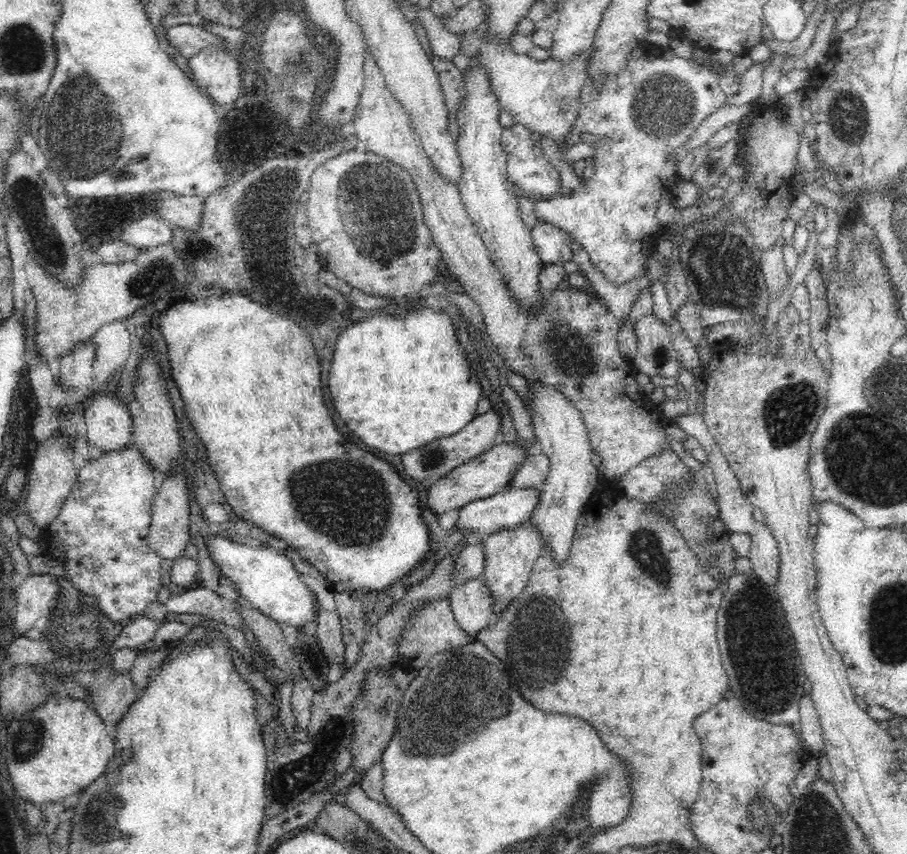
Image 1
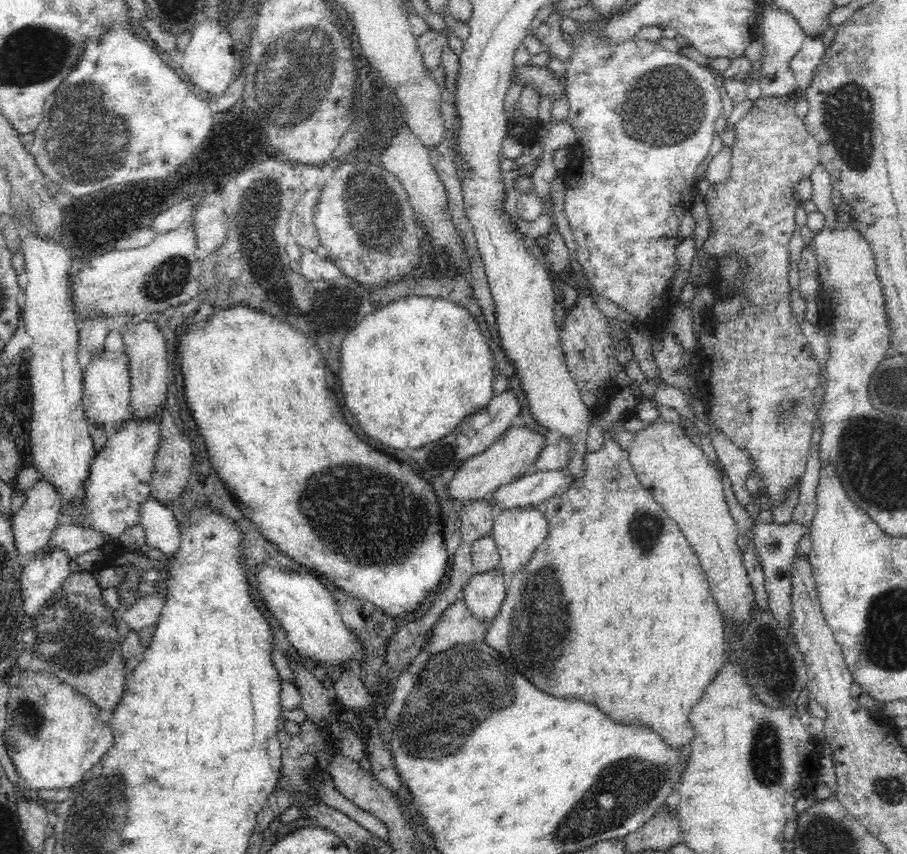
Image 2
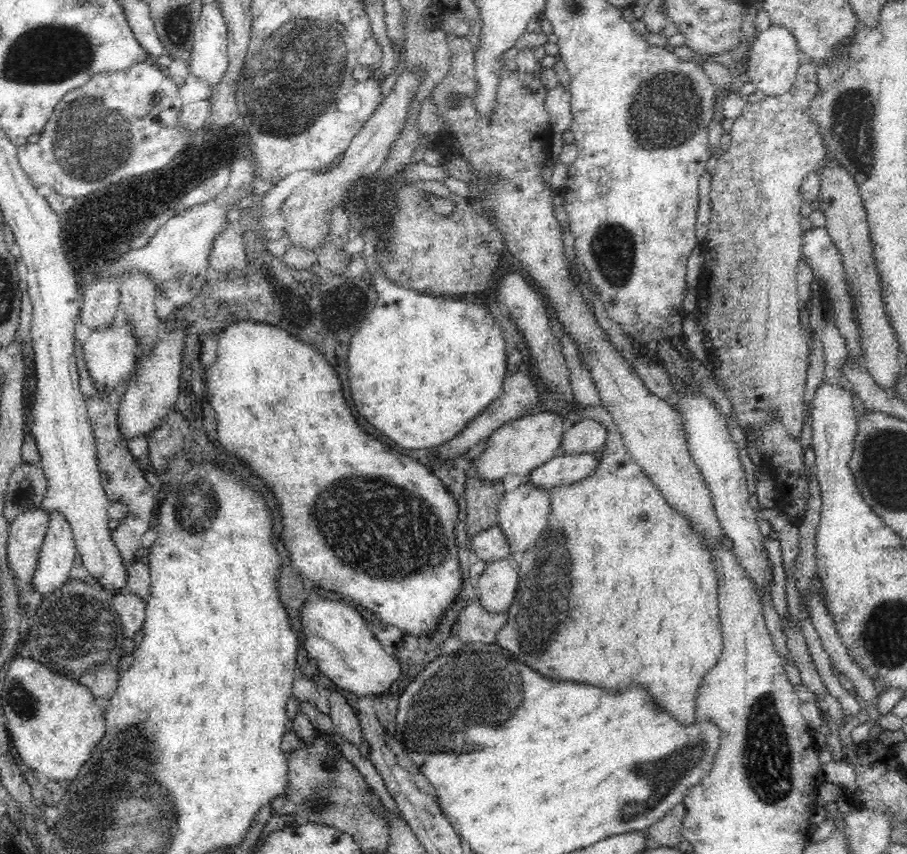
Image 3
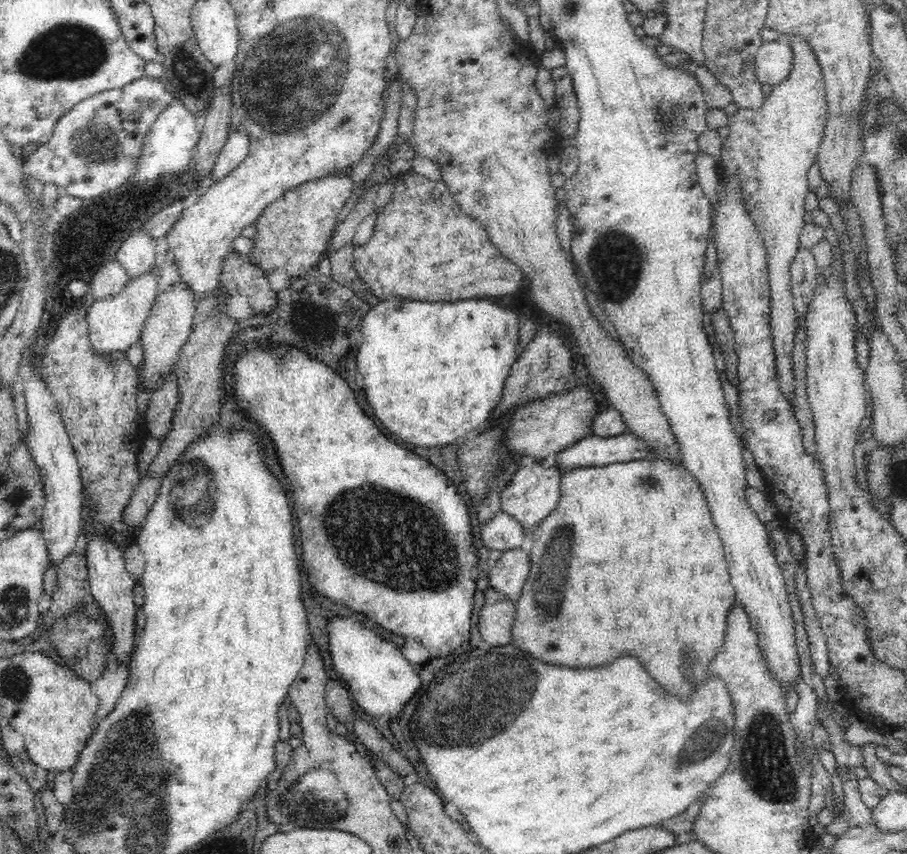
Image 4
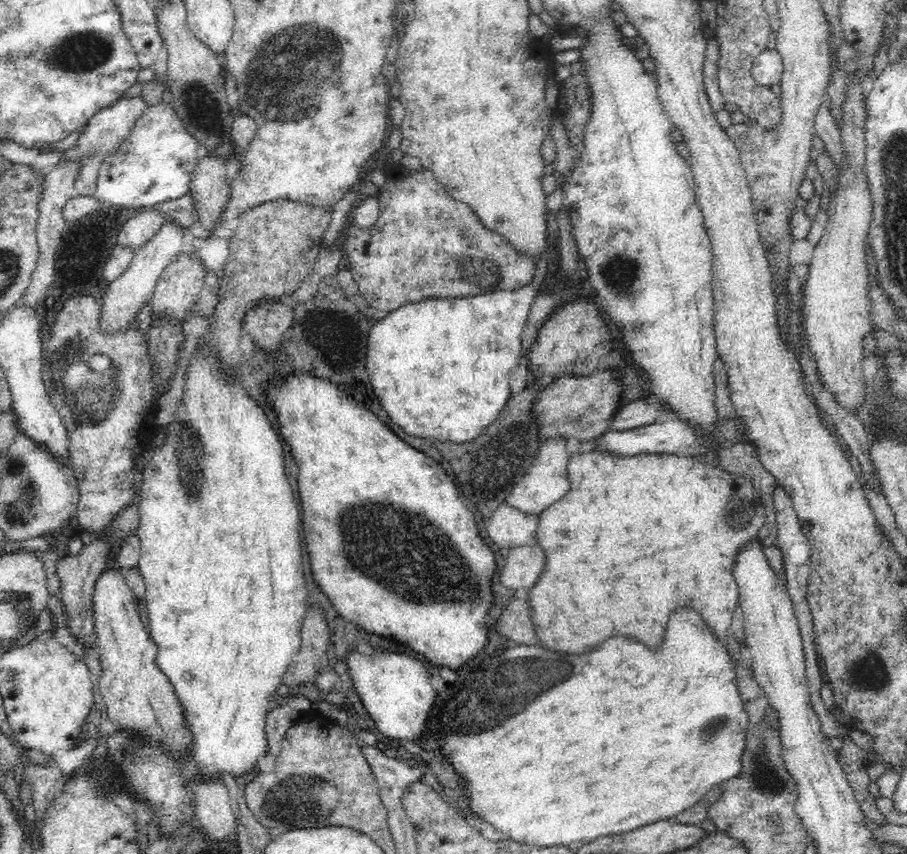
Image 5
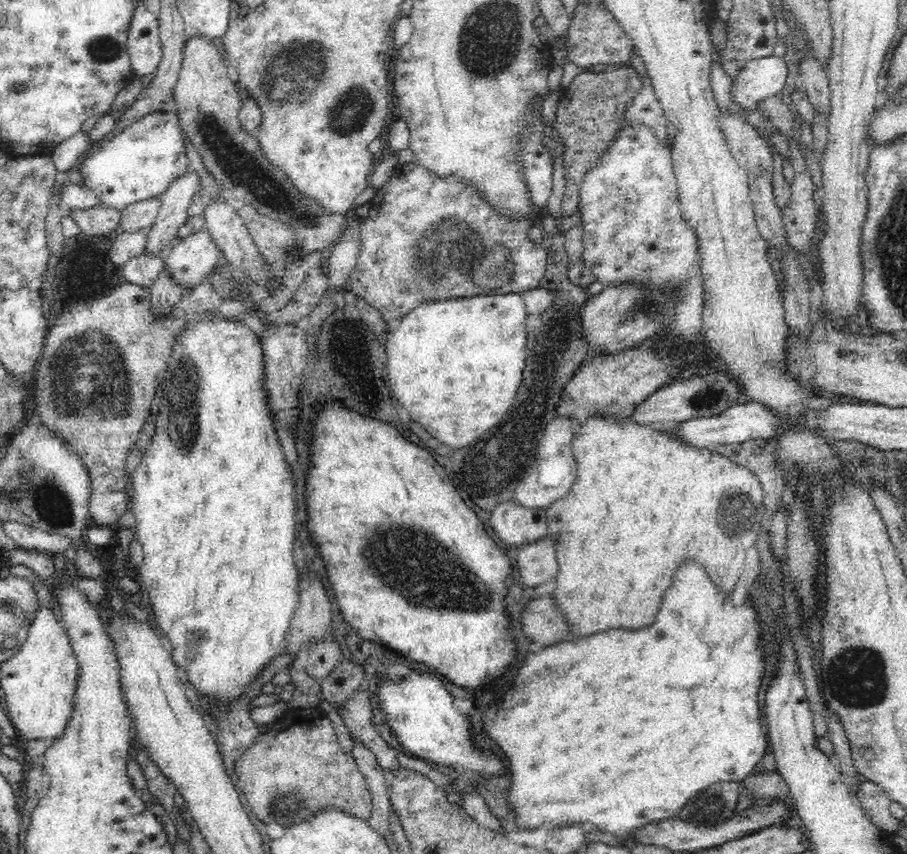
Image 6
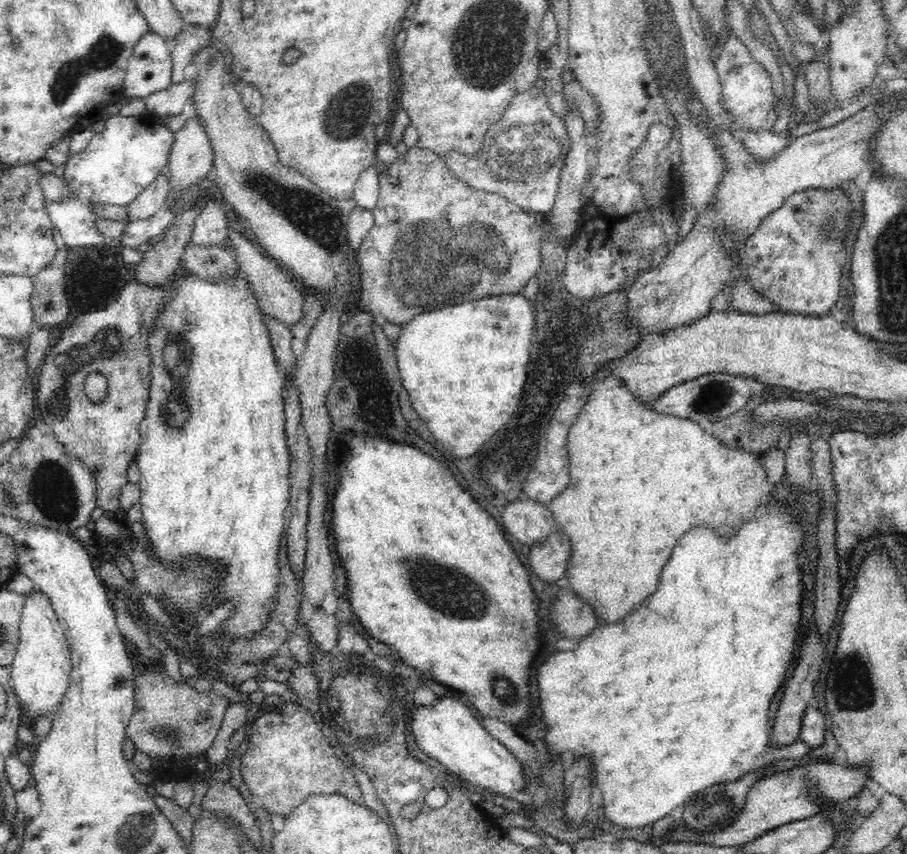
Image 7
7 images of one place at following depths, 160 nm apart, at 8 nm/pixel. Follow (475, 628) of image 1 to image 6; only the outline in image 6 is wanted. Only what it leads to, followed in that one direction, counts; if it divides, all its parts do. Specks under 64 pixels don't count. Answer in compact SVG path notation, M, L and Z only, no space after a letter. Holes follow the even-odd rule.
M546 536L530 544L520 545L516 556L516 570L520 582L529 588L554 578L559 569L556 542Z

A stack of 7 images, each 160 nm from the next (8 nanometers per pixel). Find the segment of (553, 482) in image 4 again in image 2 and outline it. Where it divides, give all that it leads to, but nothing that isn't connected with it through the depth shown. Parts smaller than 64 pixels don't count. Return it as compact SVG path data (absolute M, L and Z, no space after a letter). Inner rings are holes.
M533 505L504 507L493 521L493 533L491 535L498 549L498 567L504 571L506 578L510 579L515 571L518 571L520 567L527 563L536 548L546 538L549 531L548 521L537 506Z

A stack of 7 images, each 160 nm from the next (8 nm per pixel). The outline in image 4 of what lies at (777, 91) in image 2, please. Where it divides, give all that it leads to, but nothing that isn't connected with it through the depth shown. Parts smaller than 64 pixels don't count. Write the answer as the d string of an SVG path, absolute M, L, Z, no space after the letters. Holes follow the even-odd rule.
M783 39L764 41L755 54L755 75L759 83L778 86L791 68L790 45Z

